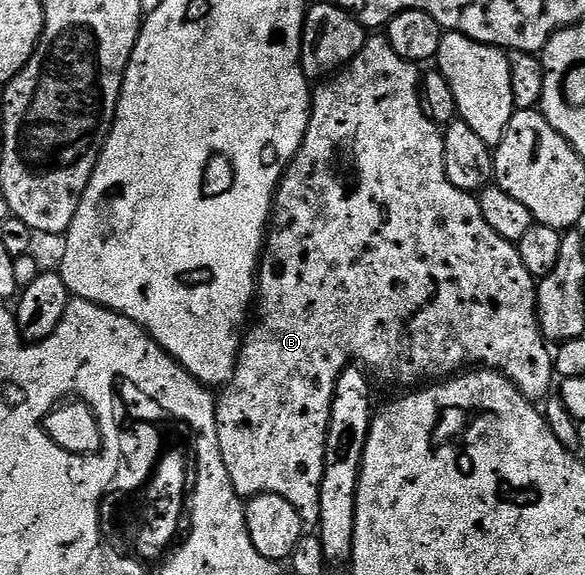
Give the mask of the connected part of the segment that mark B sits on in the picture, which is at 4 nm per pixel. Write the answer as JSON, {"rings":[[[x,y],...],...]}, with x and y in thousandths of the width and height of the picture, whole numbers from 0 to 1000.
{"rings":[[[634,61],[621,73],[621,85],[614,94],[595,106],[585,120],[578,122],[564,136],[561,148],[552,148],[544,157],[537,157],[532,170],[532,200],[525,205],[525,226],[518,237],[518,254],[506,263],[504,271],[497,275],[489,289],[487,299],[472,327],[467,344],[467,369],[460,379],[460,397],[453,405],[453,431],[446,440],[446,452],[439,461],[439,537],[443,530],[443,560],[429,572],[429,581],[417,584],[412,593],[412,605],[402,631],[402,645],[395,652],[393,663],[379,671],[378,682],[373,685],[368,701],[368,734],[371,736],[371,763],[378,777],[378,797],[385,798],[385,816],[391,819],[391,833],[398,840],[403,859],[410,866],[427,868],[451,856],[453,843],[450,835],[455,833],[456,823],[463,823],[455,849],[465,857],[472,857],[475,864],[484,864],[492,875],[506,882],[520,882],[518,878],[544,880],[545,875],[545,833],[552,826],[552,790],[559,770],[559,729],[562,723],[562,699],[573,680],[573,659],[576,645],[585,643],[595,633],[593,621],[602,621],[602,630],[612,631],[615,637],[626,638],[636,650],[643,649],[655,663],[670,663],[675,670],[703,670],[696,673],[716,673],[725,666],[742,664],[745,659],[764,659],[773,652],[783,650],[793,638],[824,638],[827,642],[844,642],[846,647],[868,656],[877,668],[885,673],[887,682],[896,687],[909,687],[908,683],[921,683],[928,677],[928,656],[944,654],[945,649],[945,614],[938,605],[937,595],[926,579],[921,577],[921,563],[915,557],[915,504],[918,501],[916,483],[908,480],[904,471],[897,471],[897,464],[891,457],[891,443],[885,431],[875,421],[856,416],[856,409],[850,409],[850,402],[843,402],[843,395],[836,395],[836,388],[829,388],[829,381],[822,374],[817,348],[807,337],[788,332],[781,325],[774,325],[774,318],[768,318],[768,311],[761,304],[761,290],[757,289],[757,242],[745,212],[738,210],[723,193],[723,184],[716,181],[716,150],[720,146],[720,127],[704,108],[685,103],[685,96],[679,96],[665,82],[660,63]]]}

